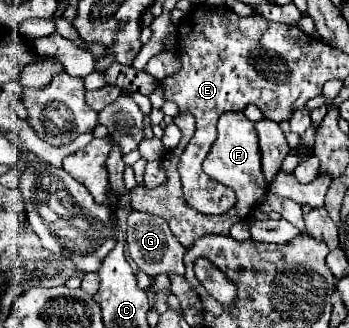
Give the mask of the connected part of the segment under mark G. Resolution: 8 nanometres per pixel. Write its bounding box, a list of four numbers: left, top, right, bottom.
[125,210,185,276]

